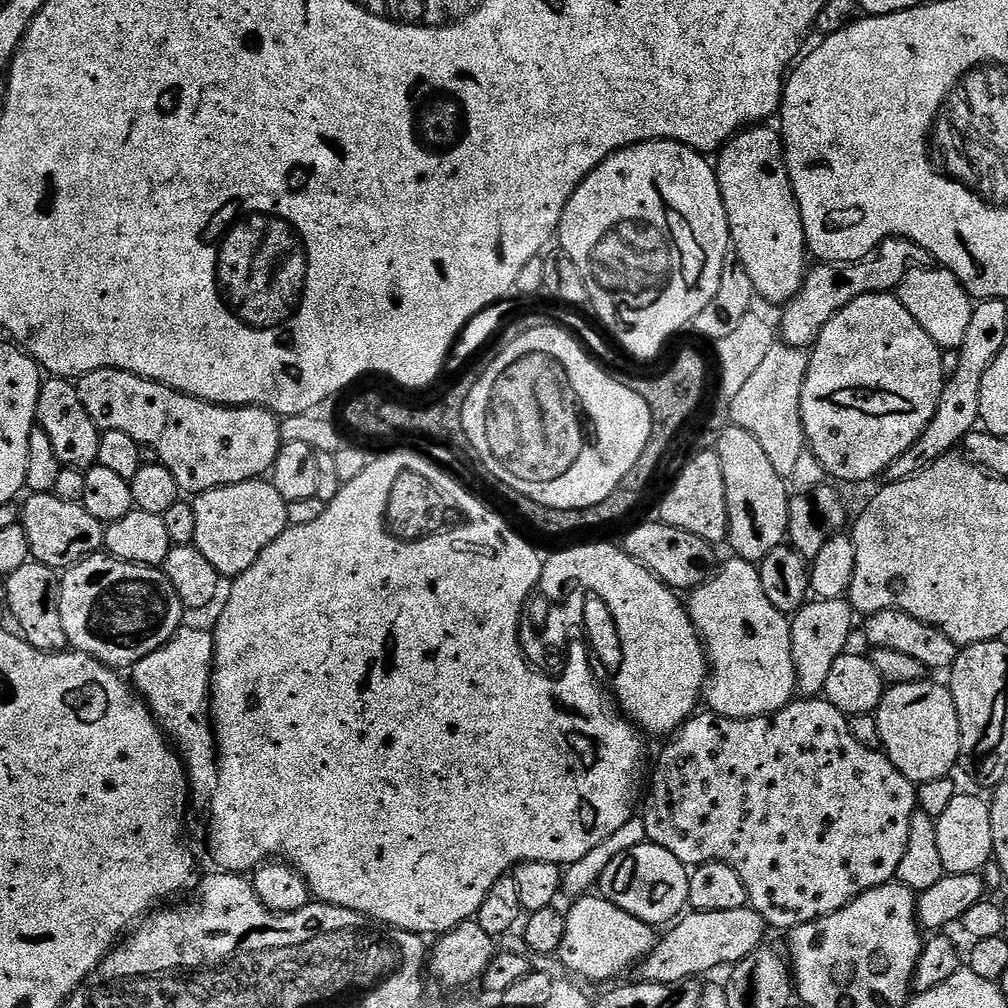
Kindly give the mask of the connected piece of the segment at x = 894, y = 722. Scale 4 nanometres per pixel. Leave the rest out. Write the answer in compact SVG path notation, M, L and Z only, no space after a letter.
M930 680L889 687L874 713L884 755L917 786L950 776L960 764L960 727L954 698L945 685L931 684Z

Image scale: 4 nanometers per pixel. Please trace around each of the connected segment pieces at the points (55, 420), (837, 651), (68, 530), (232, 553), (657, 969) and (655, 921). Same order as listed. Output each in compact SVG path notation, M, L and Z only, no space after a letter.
M48 378L41 383L36 423L46 438L50 438L54 454L58 454L63 467L87 470L96 463L102 429L94 422L94 418L90 418L90 414L86 414L86 406L82 406L82 398L78 398L76 384L71 379Z
M816 598L805 603L804 607L791 617L794 670L796 686L801 697L816 698L823 693L826 677L829 676L835 660L844 655L849 647L848 639L852 636L852 616L854 617L854 609L847 599Z
M33 492L27 497L28 501L23 501L22 507L20 509L20 525L26 530L26 542L30 542L30 550L32 551L32 560L38 564L45 564L51 568L57 570L67 570L73 568L78 562L82 562L88 556L97 555L103 549L104 546L104 530L106 525L104 525L98 518L94 518L94 514L90 514L90 510L84 508L83 503L75 504L74 502L66 502L62 498L58 498L55 494L50 492Z
M264 478L227 484L209 492L199 493L191 501L191 505L195 523L194 547L202 554L202 558L208 559L210 566L214 566L214 570L218 570L224 578L235 578L250 570L250 566L258 562L262 550L266 550L266 546L270 546L270 542L274 542L274 538L278 538L290 526L288 501L284 500L275 486Z
M752 907L739 908L738 910L718 910L717 912L689 911L669 927L668 933L659 937L658 943L651 956L639 965L639 979L646 984L683 984L685 980L701 978L715 968L727 969L743 962L748 956L762 948L765 943L764 935L770 932L768 923Z
M645 842L618 854L618 858L606 866L600 876L598 892L605 900L614 902L614 906L626 910L626 914L634 914L634 918L642 922L653 926L667 925L689 907L689 875L686 865L678 862L670 850L662 850L662 846Z

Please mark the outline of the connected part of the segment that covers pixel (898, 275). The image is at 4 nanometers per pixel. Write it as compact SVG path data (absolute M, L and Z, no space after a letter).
M889 238L865 260L850 262L834 262L826 264L817 263L817 268L807 269L804 285L798 294L787 304L783 305L778 323L778 336L783 343L790 347L811 349L816 339L822 334L826 322L834 318L850 302L862 298L866 294L875 292L892 292L906 278L906 274L915 268L933 267L934 261L931 254L913 240L903 238Z

